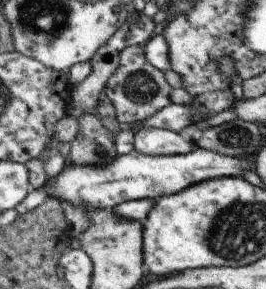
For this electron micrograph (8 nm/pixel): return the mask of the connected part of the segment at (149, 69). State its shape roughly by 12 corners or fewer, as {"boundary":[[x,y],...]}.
{"boundary":[[129,46],[105,89],[125,127],[172,104],[164,71]]}

